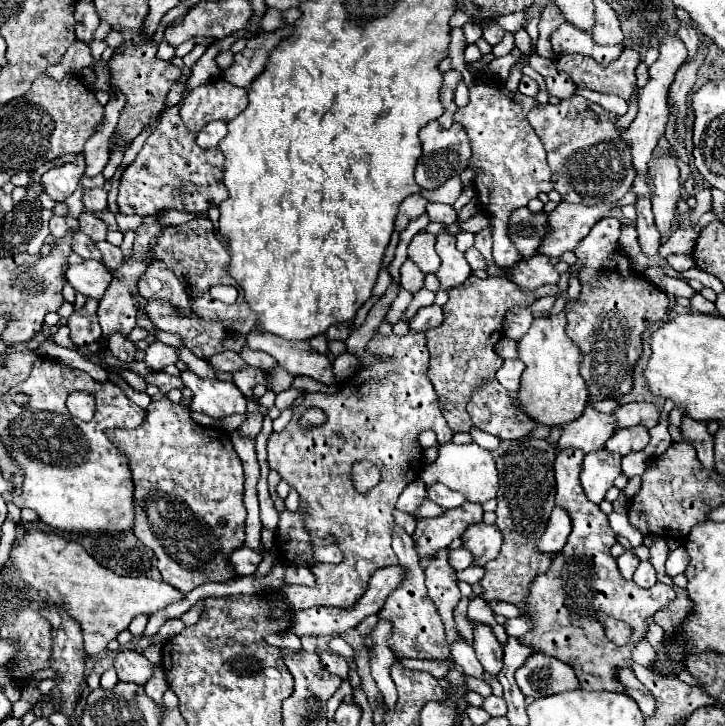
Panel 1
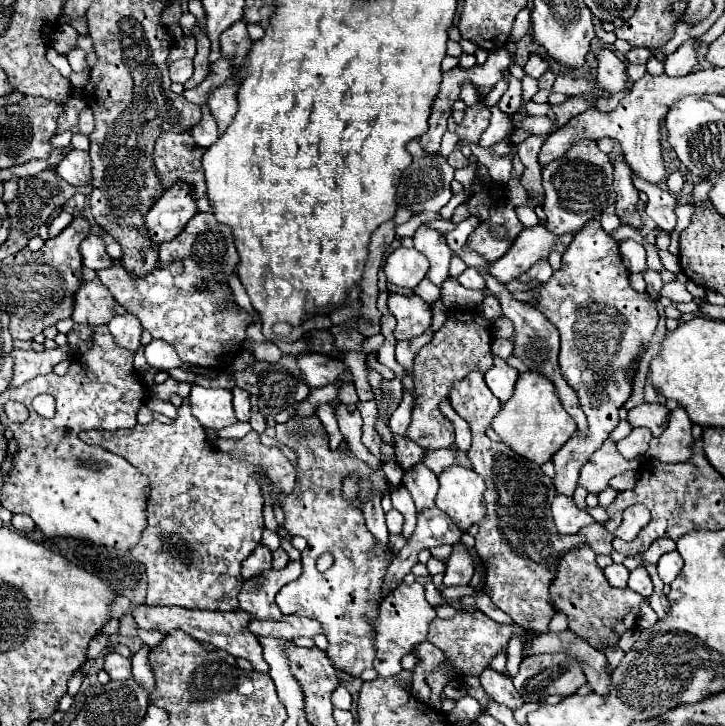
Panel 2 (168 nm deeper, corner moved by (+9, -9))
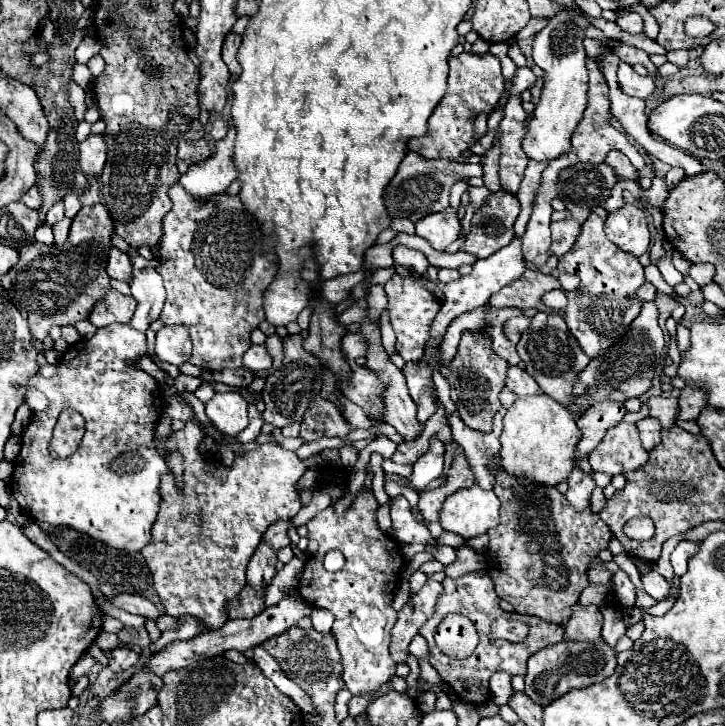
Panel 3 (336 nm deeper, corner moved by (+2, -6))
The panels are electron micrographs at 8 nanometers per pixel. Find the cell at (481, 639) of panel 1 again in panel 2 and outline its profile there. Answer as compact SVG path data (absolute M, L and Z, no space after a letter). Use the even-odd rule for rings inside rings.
M485 667L485 671L479 675L481 687L485 689L485 693L489 697L493 697L497 703L509 707L509 709L517 709L523 705L521 695L515 691L511 677L505 677L497 671L493 671L491 667Z

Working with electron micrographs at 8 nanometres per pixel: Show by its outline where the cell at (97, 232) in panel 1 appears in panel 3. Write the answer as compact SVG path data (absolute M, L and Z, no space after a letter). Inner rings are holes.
M112 248L108 256L108 266L106 266L110 278L116 278L120 282L132 282L132 260L128 254Z

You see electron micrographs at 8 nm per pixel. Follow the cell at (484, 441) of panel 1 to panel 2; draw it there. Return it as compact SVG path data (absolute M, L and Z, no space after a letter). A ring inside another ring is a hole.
M447 401L441 403L441 413L443 413L443 415L453 423L453 427L455 427L455 445L457 445L457 449L463 451L463 453L467 453L469 447L471 447L471 431L469 431L469 425L453 411L453 407L451 407Z

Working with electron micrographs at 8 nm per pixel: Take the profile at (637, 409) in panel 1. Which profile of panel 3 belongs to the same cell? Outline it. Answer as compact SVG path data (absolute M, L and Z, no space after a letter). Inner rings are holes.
M664 396L650 398L648 406L650 406L650 416L658 418L662 428L674 426L674 422L678 418L678 400L676 398L664 398Z

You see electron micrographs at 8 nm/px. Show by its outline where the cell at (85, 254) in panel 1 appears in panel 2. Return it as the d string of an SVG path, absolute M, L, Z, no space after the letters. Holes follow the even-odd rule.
M199 213L173 241L161 243L159 263L145 279L133 281L127 277L123 267L101 269L96 273L125 311L133 311L141 321L141 327L155 339L163 339L173 345L183 363L223 371L241 353L241 343L245 341L245 329L251 323L251 315L237 305L223 305L207 295L203 281L217 279L227 283L227 277L237 271L237 263L239 255L233 245L231 229L217 223L211 213Z

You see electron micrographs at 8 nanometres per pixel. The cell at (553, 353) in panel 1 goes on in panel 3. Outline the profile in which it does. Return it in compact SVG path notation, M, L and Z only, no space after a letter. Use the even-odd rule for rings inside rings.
M530 396L520 398L504 416L502 442L502 466L510 476L524 478L530 484L548 484L558 486L566 482L576 456L576 444L580 442L582 432L578 430L572 414L552 400L550 396Z

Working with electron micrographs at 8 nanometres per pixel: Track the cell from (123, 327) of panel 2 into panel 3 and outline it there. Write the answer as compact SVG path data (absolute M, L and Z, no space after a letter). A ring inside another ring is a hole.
M154 268L134 270L134 280L130 288L132 288L132 296L138 302L138 308L130 320L130 326L140 332L146 332L148 326L160 316L166 300L162 276Z

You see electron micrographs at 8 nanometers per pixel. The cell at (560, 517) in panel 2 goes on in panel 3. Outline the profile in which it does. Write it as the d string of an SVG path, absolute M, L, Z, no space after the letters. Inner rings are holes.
M578 466L572 470L570 478L568 478L568 492L566 492L566 498L568 502L576 508L576 510L584 510L588 504L590 504L590 494L594 490L594 480L592 480L592 474L588 472L582 472Z

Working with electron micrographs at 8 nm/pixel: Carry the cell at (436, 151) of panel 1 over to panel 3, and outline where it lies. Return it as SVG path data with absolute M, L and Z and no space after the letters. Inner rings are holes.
M408 152L400 162L396 176L390 180L388 188L384 190L384 204L392 218L408 218L416 224L420 218L448 208L450 206L448 196L452 184L470 176L482 176L482 166L458 164L452 160L424 160L422 156L416 156L416 152Z

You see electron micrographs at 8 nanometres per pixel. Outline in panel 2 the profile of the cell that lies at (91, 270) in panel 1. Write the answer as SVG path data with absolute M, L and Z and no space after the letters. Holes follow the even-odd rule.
M81 281L73 297L73 315L75 323L89 323L89 325L105 325L115 315L123 315L125 309L113 299L109 289L99 281Z

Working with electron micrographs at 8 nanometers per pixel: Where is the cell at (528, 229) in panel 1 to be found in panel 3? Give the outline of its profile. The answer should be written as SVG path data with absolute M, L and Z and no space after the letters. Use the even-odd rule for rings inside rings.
M498 190L488 196L486 204L476 208L470 232L460 246L460 250L476 254L478 258L488 258L502 246L510 244L514 238L514 222L520 214L520 204L516 196Z

